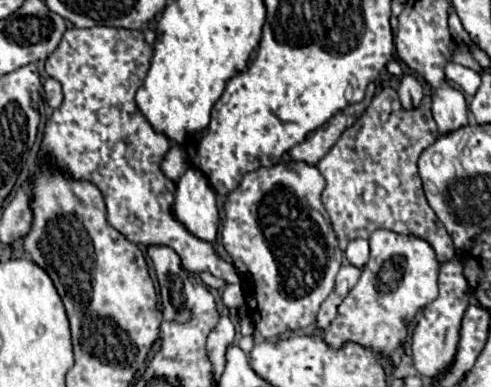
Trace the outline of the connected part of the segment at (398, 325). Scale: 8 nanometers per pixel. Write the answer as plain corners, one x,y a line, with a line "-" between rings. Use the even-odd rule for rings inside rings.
378,229
370,237
370,261
362,267
360,281
356,287
346,295
346,299
338,307
336,319
330,323
328,331
324,333
324,341
332,349
342,349
346,343
358,343
366,349
370,349
376,357
390,357
406,339
408,325
416,317
418,311
422,311
428,303
432,303
438,297
438,267
434,249
418,237
400,237
398,233

